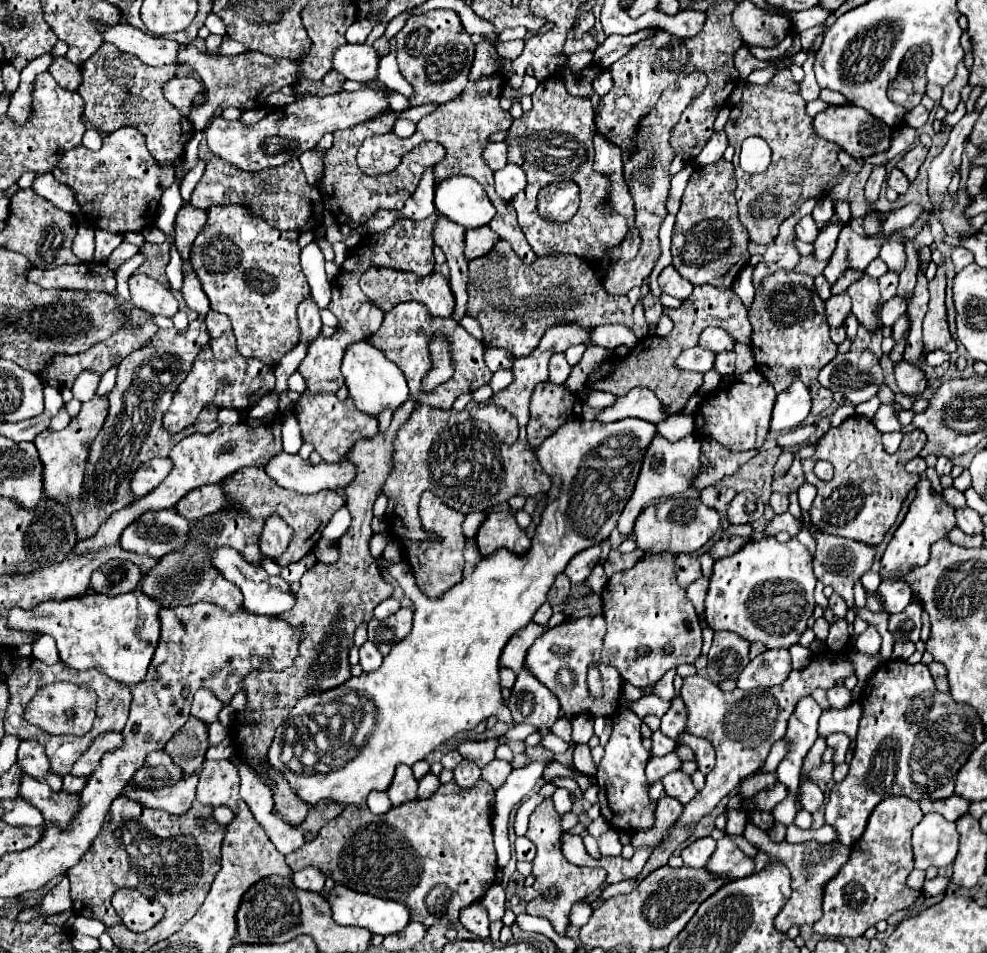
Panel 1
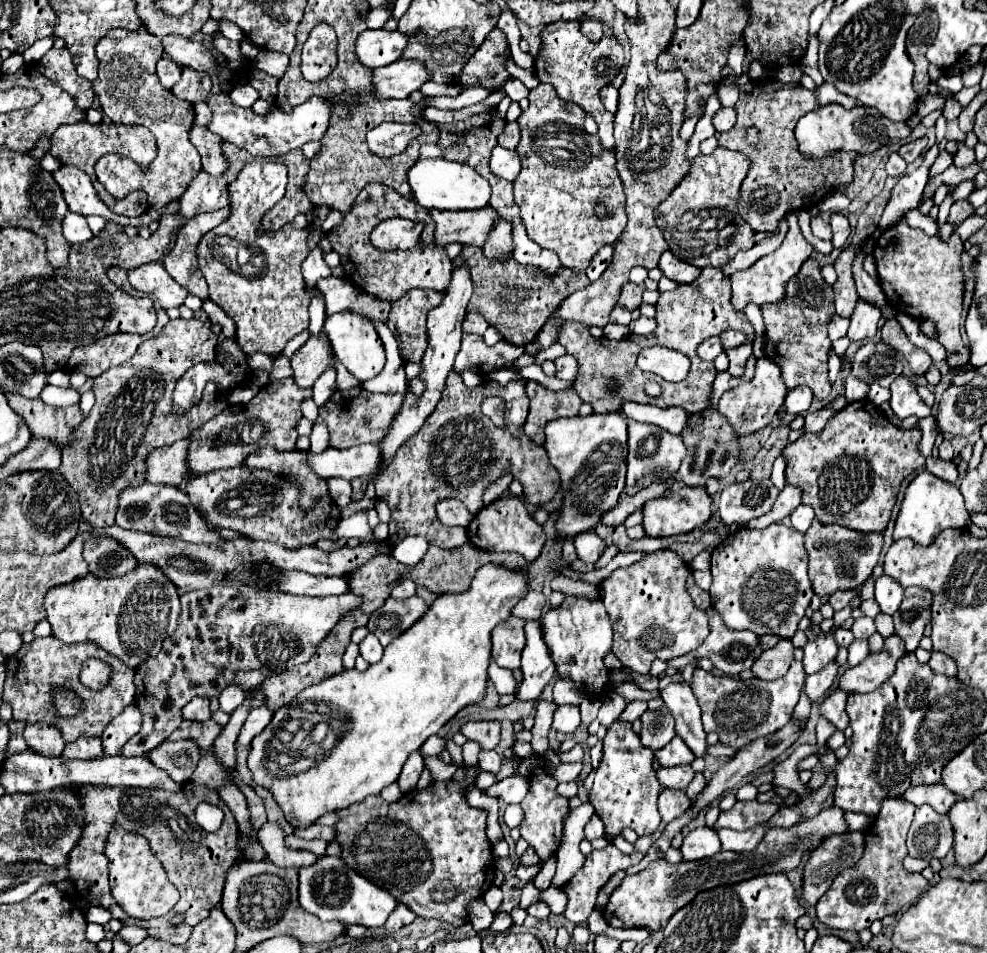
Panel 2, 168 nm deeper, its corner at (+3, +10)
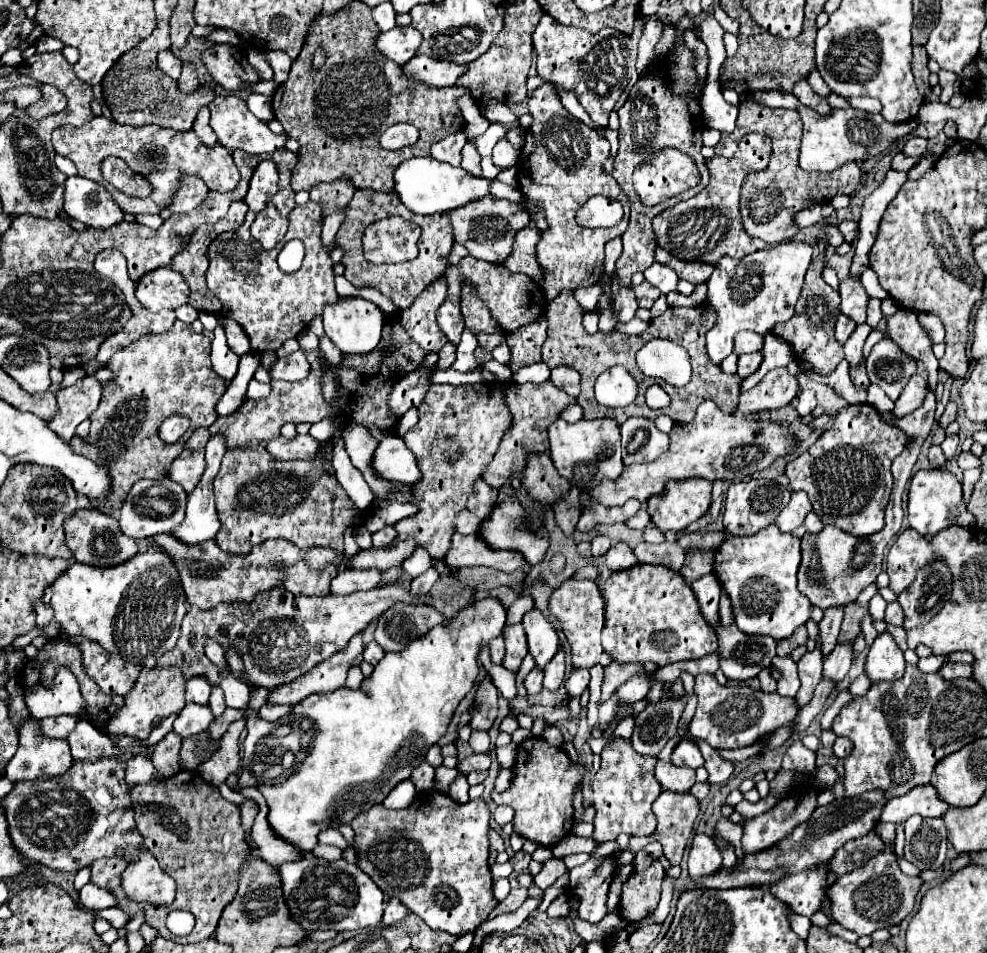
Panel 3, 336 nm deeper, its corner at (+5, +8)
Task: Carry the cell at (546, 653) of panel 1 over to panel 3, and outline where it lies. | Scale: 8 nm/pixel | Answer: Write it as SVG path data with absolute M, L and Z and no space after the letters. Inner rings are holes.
M567 580L561 588L557 588L549 598L549 612L557 618L561 624L561 632L565 634L569 646L571 646L571 660L575 668L591 668L599 664L599 658L603 654L601 648L601 630L605 624L603 616L603 598L595 582L583 580Z

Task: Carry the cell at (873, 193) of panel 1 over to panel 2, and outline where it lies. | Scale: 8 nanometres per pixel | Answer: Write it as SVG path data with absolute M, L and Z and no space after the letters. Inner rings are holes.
M859 252L857 258L853 260L853 276L855 276L859 300L867 300L869 304L875 304L877 308L881 308L881 306L887 304L887 298L883 296L879 282L863 270L863 258L865 258L865 252Z

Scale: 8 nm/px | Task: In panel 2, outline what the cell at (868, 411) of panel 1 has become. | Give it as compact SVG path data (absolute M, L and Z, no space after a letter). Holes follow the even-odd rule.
M873 382L871 384L871 390L869 390L869 396L867 396L873 404L877 404L877 406L881 406L883 402L889 402L889 398L891 398L891 394L889 394L889 390L887 388L881 388L877 382Z

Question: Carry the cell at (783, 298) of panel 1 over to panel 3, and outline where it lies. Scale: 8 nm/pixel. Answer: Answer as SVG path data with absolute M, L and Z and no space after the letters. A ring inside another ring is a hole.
M819 254L807 270L793 318L789 318L787 322L779 322L773 328L773 334L777 334L779 338L783 338L785 342L791 344L797 362L811 364L813 372L817 372L817 374L831 374L837 368L837 364L843 360L843 346L833 338L833 326L839 316L841 298L839 298L837 290L833 290L831 286L827 286L823 282L821 270L825 268L825 264L821 258L823 256Z

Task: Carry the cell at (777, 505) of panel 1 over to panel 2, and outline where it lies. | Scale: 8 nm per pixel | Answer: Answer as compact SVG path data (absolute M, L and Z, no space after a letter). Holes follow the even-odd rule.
M785 484L785 488L781 490L781 494L779 494L779 498L777 498L777 502L773 506L773 510L767 512L765 516L753 520L747 526L749 528L767 528L767 526L771 526L771 524L787 518L799 504L801 504L801 488Z

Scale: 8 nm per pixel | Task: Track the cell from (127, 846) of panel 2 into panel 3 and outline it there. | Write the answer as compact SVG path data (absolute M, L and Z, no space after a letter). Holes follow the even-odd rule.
M115 758L99 762L75 762L73 770L61 778L39 778L37 782L15 784L13 790L1 800L9 824L9 838L23 858L61 872L77 872L89 866L93 860L115 856L117 850L121 850L123 858L127 860L127 868L121 874L121 888L125 896L133 902L169 906L175 900L175 880L161 870L155 856L143 848L143 836L135 828L129 784L123 780L123 770L125 762Z

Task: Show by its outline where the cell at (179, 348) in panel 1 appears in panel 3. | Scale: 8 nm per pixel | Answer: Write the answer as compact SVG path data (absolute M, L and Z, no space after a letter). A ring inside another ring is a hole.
M175 320L169 332L139 338L107 362L107 368L115 374L115 378L101 382L101 402L89 416L89 436L87 440L73 436L69 442L77 454L83 454L89 460L101 460L109 470L109 498L105 498L105 502L91 498L87 508L113 516L115 510L121 508L121 502L133 482L141 478L163 478L173 458L181 454L189 434L199 426L209 428L217 420L215 406L225 392L225 380L211 368L209 352L211 340L205 334L197 334L189 324ZM175 414L187 416L191 426L175 444L165 444L159 438L159 426Z

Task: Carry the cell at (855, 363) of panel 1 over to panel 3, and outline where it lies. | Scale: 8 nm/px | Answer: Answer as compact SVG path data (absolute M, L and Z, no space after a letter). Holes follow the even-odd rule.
M891 338L877 342L867 358L867 374L871 382L881 386L891 400L899 398L915 370L917 366L913 358L903 354Z

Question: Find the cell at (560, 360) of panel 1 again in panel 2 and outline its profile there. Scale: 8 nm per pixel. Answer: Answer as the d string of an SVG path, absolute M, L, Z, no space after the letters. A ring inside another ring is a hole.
M565 354L565 356L557 358L557 360L555 360L555 368L557 368L557 374L555 374L555 376L559 376L561 380L575 382L579 368L577 368L577 360L575 360L573 356Z

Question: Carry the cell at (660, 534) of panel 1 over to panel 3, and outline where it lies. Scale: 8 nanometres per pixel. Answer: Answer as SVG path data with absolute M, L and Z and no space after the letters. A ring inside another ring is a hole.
M685 480L669 482L665 494L647 500L647 512L651 524L663 534L681 532L691 522L707 514L711 504L711 482L705 480Z

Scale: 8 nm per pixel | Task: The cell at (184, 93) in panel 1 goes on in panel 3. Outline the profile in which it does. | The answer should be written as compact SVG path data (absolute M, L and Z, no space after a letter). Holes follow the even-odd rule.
M163 50L163 52L159 54L159 68L161 68L165 74L169 74L173 80L177 80L179 74L181 74L181 60L179 60L171 50Z

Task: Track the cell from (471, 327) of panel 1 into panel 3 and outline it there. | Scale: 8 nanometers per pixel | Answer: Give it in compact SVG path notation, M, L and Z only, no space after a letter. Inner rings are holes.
M469 284L463 286L461 312L463 312L463 318L465 318L465 326L471 330L473 336L477 336L481 332L491 334L493 330L497 330L497 322L493 322L487 306L477 298L475 290Z

